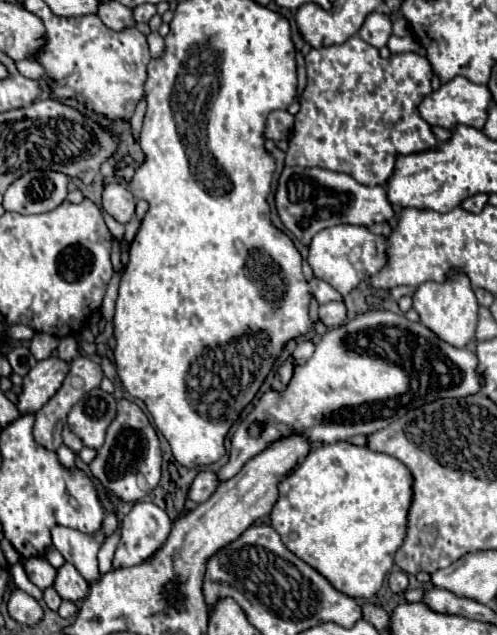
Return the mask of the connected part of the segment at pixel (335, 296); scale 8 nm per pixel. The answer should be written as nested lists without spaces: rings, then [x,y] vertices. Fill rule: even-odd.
[[[319,281],[319,303],[329,303],[329,301],[341,301],[341,293],[335,291],[329,283]]]

